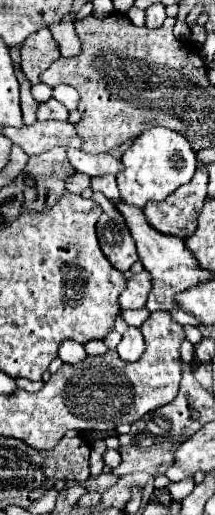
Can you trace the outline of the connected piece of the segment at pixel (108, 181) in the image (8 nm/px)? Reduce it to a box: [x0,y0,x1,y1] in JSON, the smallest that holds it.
[91,175,121,203]

